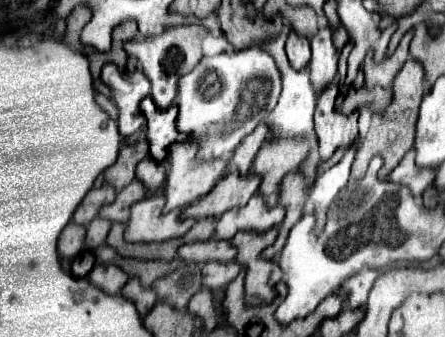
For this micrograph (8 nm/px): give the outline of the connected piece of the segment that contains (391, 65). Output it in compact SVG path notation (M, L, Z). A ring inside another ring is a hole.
M409 30L409 32L401 38L401 42L399 42L397 50L393 52L393 56L391 56L391 58L385 58L385 60L379 62L379 64L373 62L373 54L369 52L369 56L365 58L365 66L363 66L365 88L367 88L367 90L373 90L373 88L377 88L377 86L389 88L389 86L393 84L397 72L403 68L405 60L409 58L409 42L411 42L411 36L413 36L413 30Z

